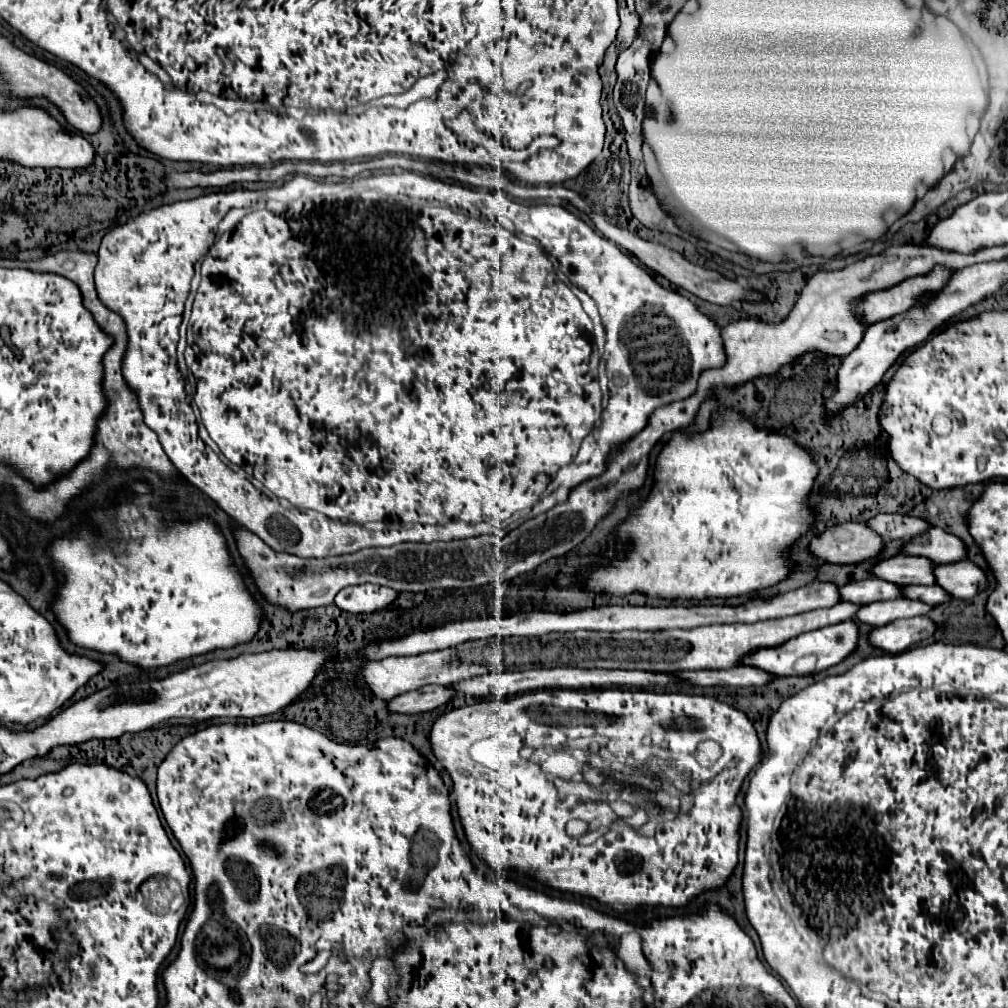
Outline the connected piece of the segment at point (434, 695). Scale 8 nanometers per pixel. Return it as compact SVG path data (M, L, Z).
M425 685L425 687L417 689L417 691L409 691L409 693L403 693L399 697L393 697L387 703L387 709L389 709L389 713L407 713L407 715L413 715L413 713L431 711L431 709L447 703L453 697L457 697L457 695L449 687L443 687L443 685Z

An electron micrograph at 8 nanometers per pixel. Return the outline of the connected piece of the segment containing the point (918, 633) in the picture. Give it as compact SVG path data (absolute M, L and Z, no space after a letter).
M927 617L895 619L869 633L869 643L887 653L901 653L935 633L935 623Z

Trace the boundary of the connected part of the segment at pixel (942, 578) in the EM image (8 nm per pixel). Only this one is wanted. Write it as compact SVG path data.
M963 559L959 563L935 565L935 583L953 599L971 599L987 587L987 577L975 563Z

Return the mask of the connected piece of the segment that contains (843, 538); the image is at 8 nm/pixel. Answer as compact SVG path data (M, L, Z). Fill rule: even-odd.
M841 523L809 543L809 553L827 563L859 563L877 555L883 547L883 537L875 535L861 523Z

